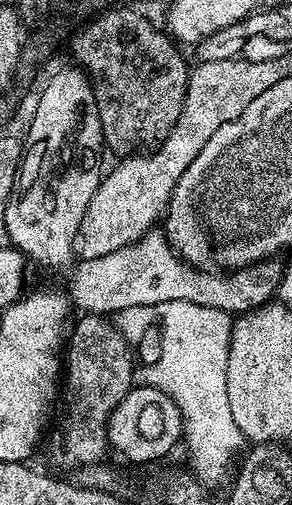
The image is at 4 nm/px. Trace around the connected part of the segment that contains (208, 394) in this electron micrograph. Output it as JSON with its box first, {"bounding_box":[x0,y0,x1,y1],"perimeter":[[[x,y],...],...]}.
{"bounding_box":[115,300,243,488],"perimeter":[[[183,300],[164,302],[158,306],[140,306],[127,308],[116,315],[115,325],[122,336],[130,343],[144,336],[158,322],[161,325],[161,355],[154,366],[140,367],[140,385],[150,386],[166,394],[181,410],[181,425],[183,427],[183,447],[189,453],[191,474],[209,488],[225,478],[225,469],[229,461],[237,454],[237,449],[243,445],[239,428],[235,424],[235,416],[231,416],[231,404],[227,404],[227,356],[229,355],[229,332],[231,329],[230,315],[223,310],[207,308],[199,304],[191,304]]]}

